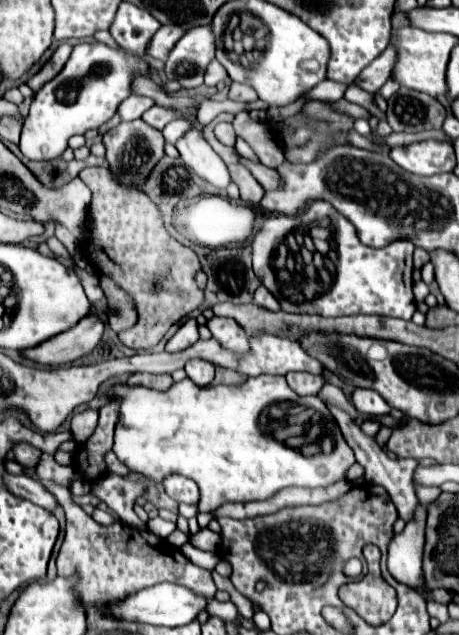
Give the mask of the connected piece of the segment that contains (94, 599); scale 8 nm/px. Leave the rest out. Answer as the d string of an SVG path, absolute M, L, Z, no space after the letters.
M78 479L72 483L70 489L52 485L48 481L42 481L42 485L56 495L56 499L66 511L66 537L56 565L58 565L58 575L76 577L74 591L76 595L80 595L80 601L86 607L86 615L90 609L96 609L100 613L98 609L100 605L124 599L130 593L136 593L144 587L152 587L156 583L178 583L196 591L196 595L202 595L206 599L214 597L216 585L212 581L212 573L194 565L192 561L184 561L184 555L176 553L176 549L172 549L172 545L166 543L164 539L156 537L150 531L132 529L122 521L104 527L96 523L90 515L86 515L82 507L72 501L72 495L88 493L88 489L92 489L88 481Z

